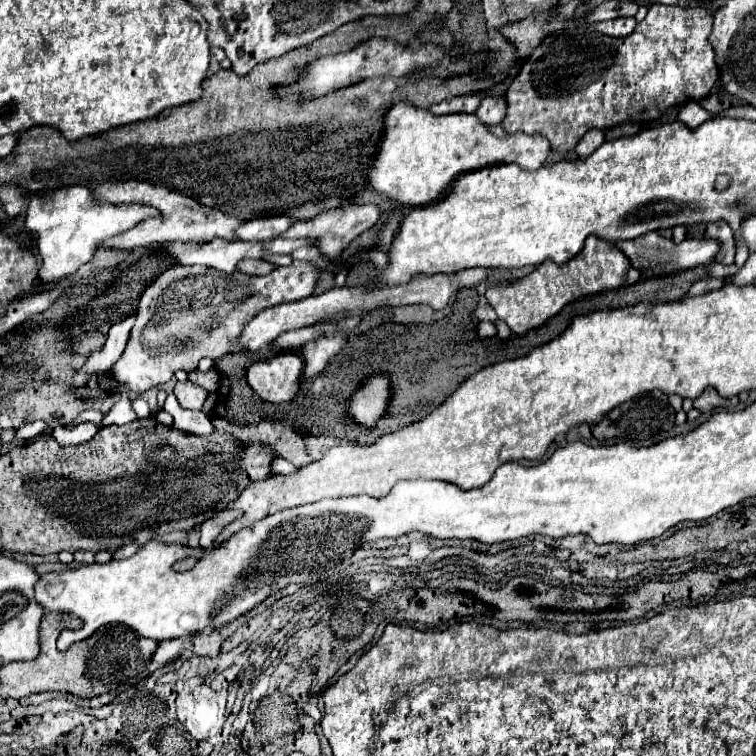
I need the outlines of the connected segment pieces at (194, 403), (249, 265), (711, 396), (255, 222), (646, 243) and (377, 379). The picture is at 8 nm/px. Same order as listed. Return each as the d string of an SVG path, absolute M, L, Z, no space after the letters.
M184 381L184 383L176 383L174 395L184 409L202 409L208 397L208 391L204 387L194 385L192 381Z
M244 259L238 263L238 271L250 273L250 275L268 275L276 265L268 263L264 259Z
M706 387L702 391L702 395L698 399L694 399L694 407L700 409L702 413L706 413L706 411L712 411L712 409L730 409L732 401L720 397L718 391L714 391L714 387Z
M286 215L258 217L240 223L236 235L240 241L264 241L280 236L291 224L292 219Z
M656 231L640 235L638 239L616 241L616 247L624 251L632 267L640 269L644 275L658 275L658 273L662 275L662 273L674 273L674 271L696 267L696 265L704 265L720 251L720 243L716 239L684 239L680 245L676 245L672 239L666 239L658 235Z
M378 371L358 385L358 389L352 393L350 403L346 405L346 413L352 421L364 427L374 427L388 413L392 399L390 395L390 377Z

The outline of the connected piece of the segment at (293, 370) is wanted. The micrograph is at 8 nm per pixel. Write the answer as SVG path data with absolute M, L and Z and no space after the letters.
M278 353L246 365L248 385L270 403L292 401L300 389L304 361L298 353Z

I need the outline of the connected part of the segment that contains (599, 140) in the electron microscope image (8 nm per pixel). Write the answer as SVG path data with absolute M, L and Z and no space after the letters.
M590 129L574 147L574 151L578 153L578 157L588 157L590 153L594 153L600 145L604 143L604 133L598 129Z

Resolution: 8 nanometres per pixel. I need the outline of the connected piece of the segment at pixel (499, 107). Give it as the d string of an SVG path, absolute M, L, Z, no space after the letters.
M494 95L484 97L482 105L476 111L476 117L482 123L488 123L488 125L502 123L502 119L506 117L506 99L504 99L504 95L502 97L494 97Z

